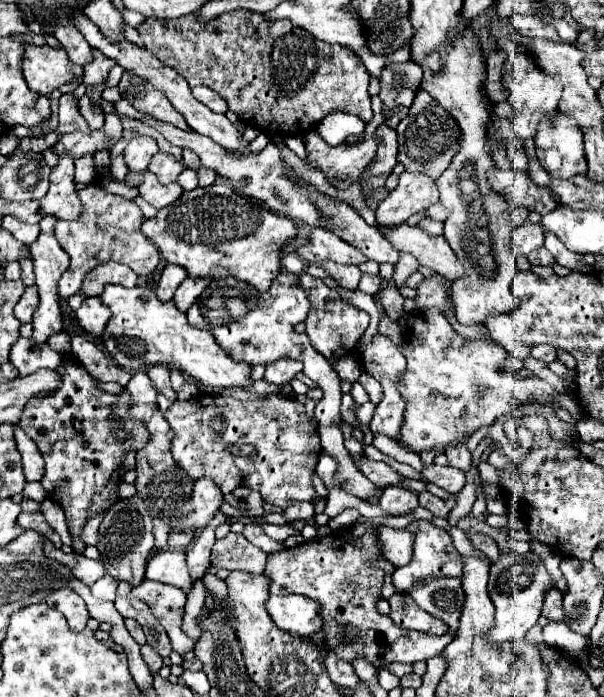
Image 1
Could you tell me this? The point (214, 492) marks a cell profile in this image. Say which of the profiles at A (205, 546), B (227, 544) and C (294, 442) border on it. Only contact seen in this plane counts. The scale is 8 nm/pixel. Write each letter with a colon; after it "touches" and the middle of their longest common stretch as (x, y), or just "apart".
A: touches (209, 522)
B: apart
C: touches (211, 481)

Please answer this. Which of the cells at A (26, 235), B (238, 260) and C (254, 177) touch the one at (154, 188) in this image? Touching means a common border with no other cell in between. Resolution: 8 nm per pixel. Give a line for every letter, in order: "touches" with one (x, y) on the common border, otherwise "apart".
A: apart
B: touches (171, 202)
C: apart

